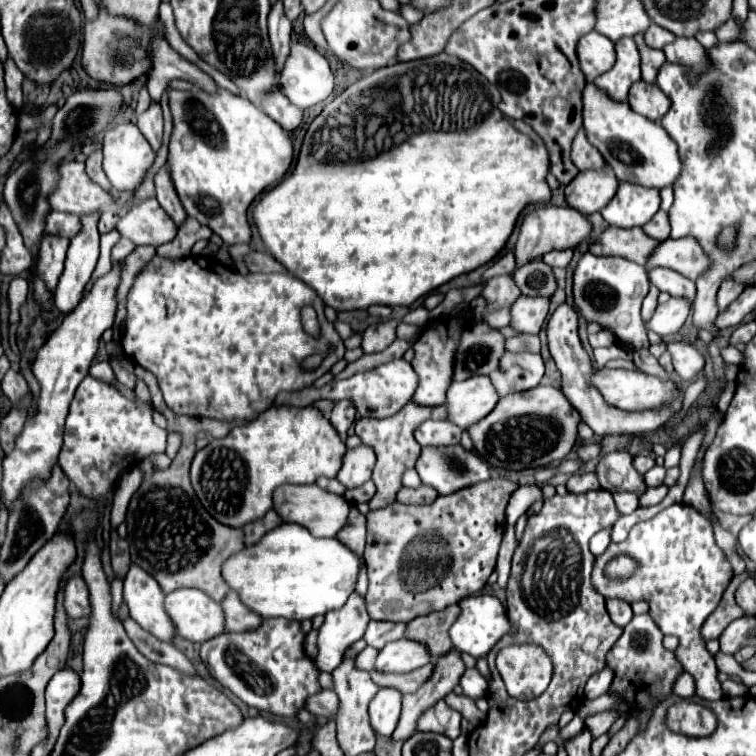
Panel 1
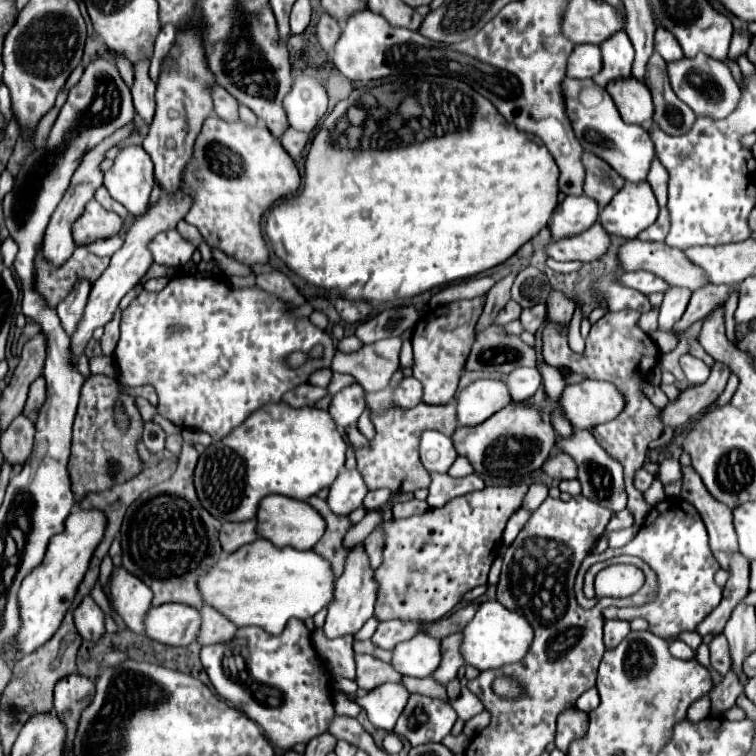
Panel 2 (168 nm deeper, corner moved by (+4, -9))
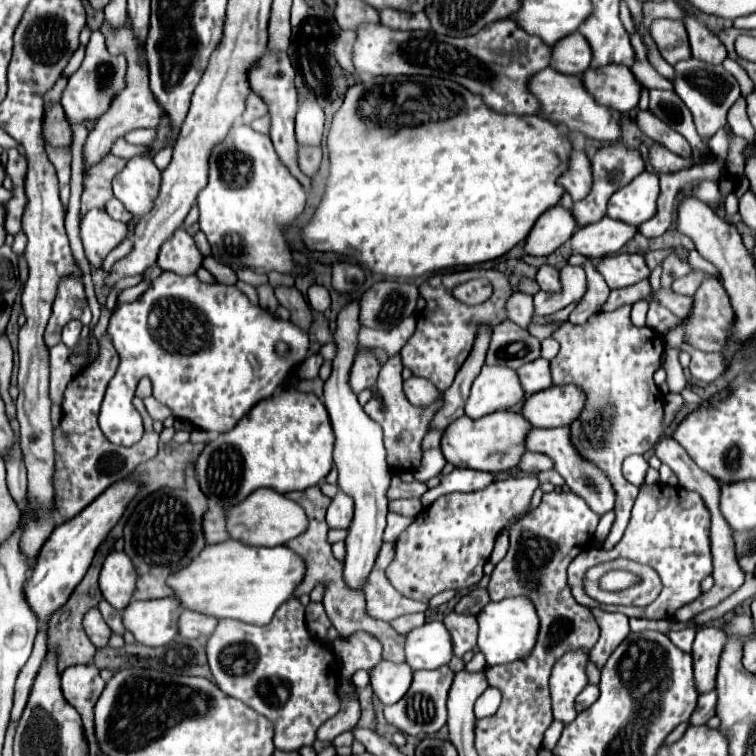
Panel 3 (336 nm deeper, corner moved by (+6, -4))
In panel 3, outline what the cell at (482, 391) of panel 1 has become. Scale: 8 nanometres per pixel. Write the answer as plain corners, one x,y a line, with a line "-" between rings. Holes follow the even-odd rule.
483,366
471,386
465,414
481,418
485,414
507,410
525,398
519,376
509,366

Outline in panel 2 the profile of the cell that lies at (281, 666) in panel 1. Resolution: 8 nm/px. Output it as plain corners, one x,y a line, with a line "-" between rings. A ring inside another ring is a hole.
297,619
287,623
281,635
269,635
259,627
241,627
229,643
203,647
201,663
217,695
261,725
267,737
283,749
323,733
329,715
335,715
327,667
317,657
307,627

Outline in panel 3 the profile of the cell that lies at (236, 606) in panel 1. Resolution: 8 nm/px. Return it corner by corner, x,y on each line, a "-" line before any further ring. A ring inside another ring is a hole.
183,610
179,616
179,634
183,638
197,638
197,636
211,636
215,630
217,618
205,616
193,610

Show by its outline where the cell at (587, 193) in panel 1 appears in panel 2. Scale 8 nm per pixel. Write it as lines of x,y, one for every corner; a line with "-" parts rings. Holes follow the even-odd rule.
569,195
555,209
551,217
551,235
553,239
563,239
567,235
577,235
587,231
599,217
599,203
587,195

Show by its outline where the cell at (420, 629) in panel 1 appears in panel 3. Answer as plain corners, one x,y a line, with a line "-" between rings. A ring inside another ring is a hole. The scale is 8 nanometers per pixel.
473,588
471,592
467,592
455,606
455,612
463,612
463,614
479,614
483,610
483,606
489,604
489,594
485,588

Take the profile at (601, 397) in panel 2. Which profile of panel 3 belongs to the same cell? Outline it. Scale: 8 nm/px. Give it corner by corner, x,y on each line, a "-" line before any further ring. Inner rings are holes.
551,386
525,398
521,416
533,428
569,426
583,408
583,392
577,386

